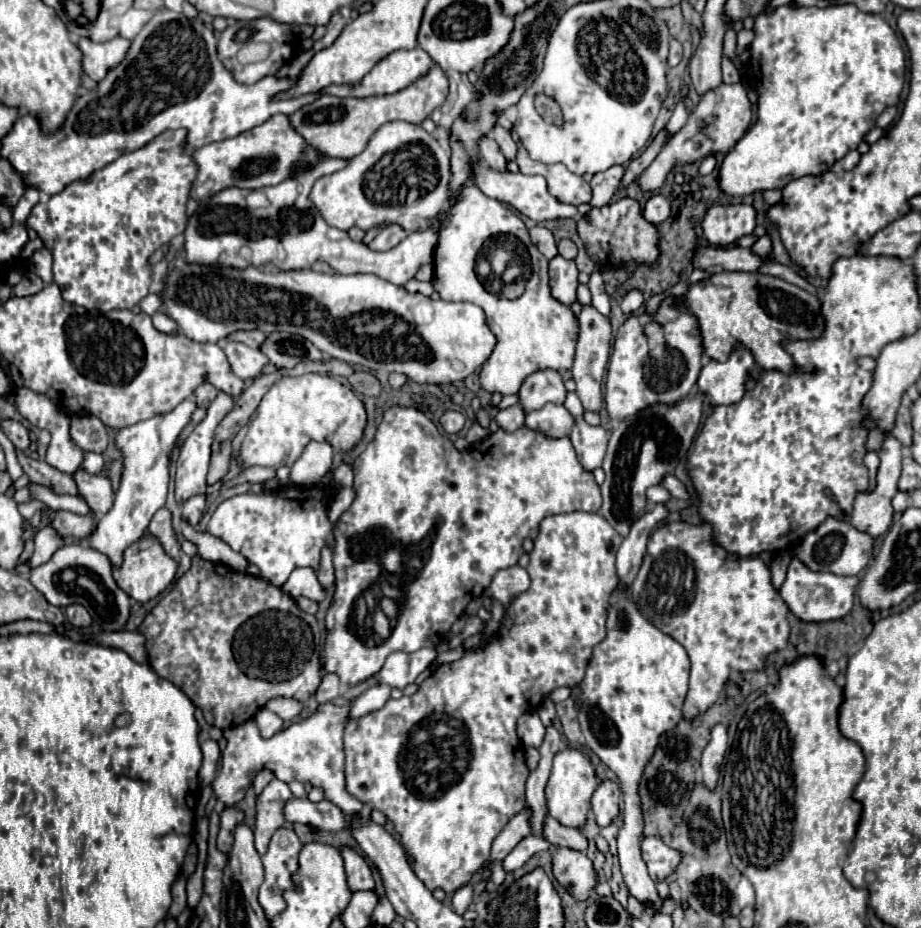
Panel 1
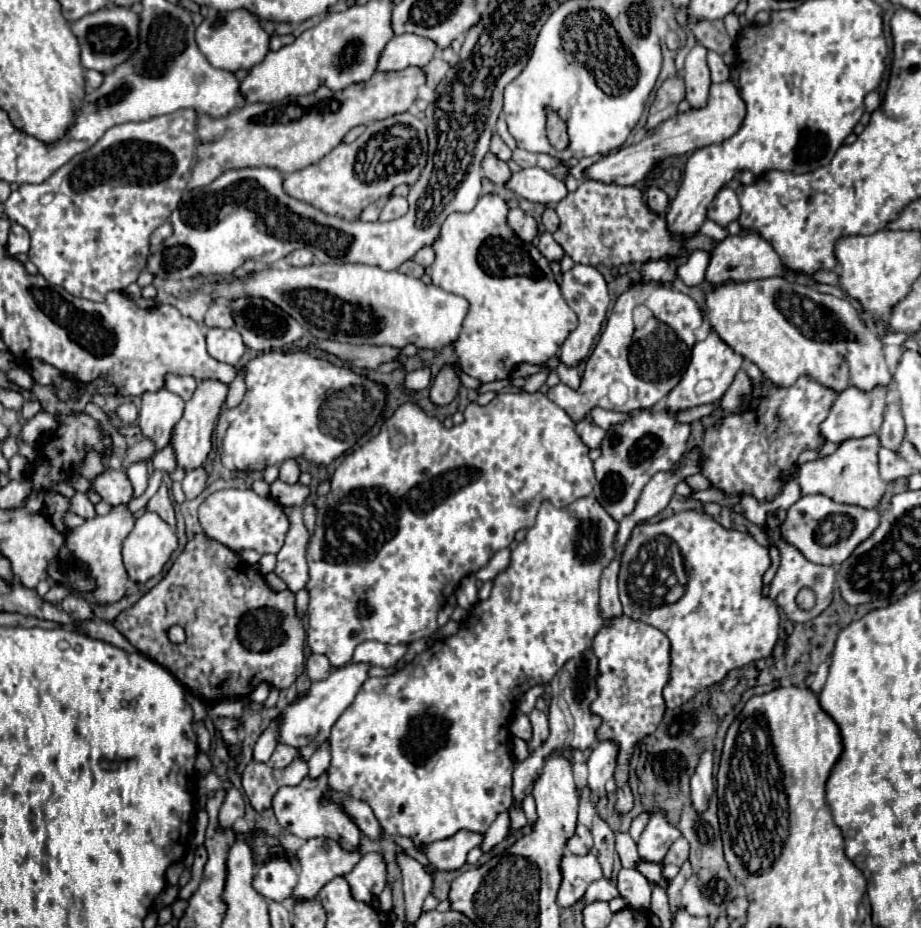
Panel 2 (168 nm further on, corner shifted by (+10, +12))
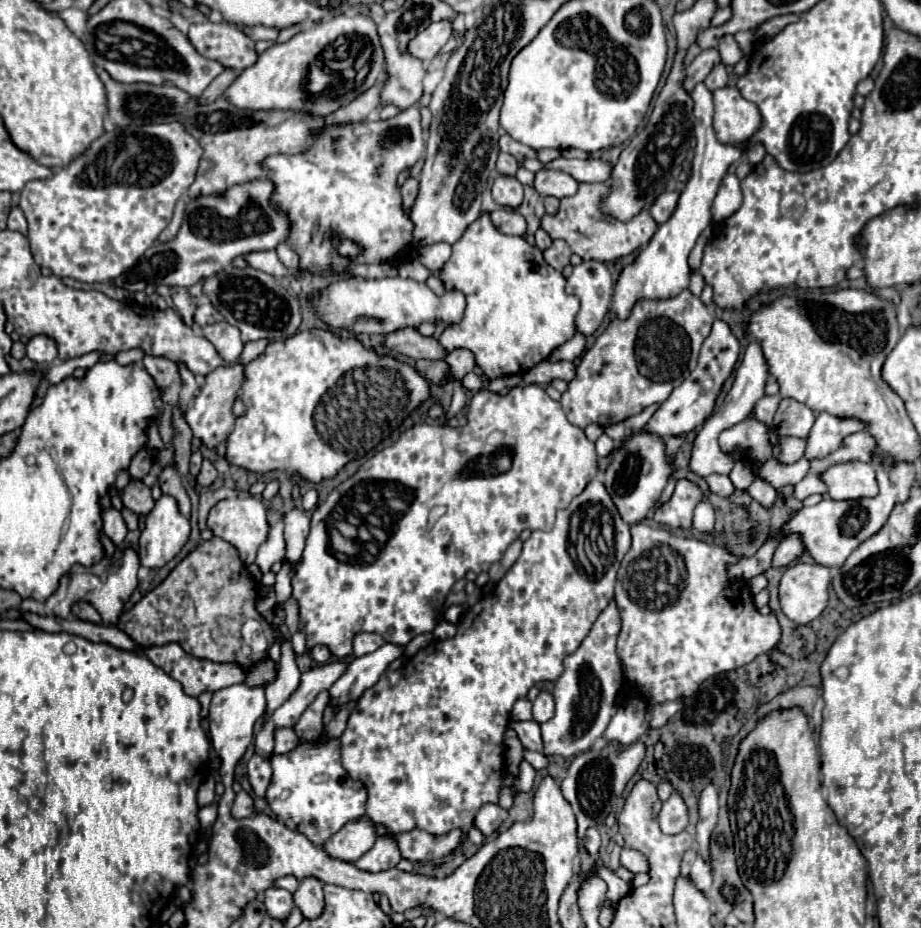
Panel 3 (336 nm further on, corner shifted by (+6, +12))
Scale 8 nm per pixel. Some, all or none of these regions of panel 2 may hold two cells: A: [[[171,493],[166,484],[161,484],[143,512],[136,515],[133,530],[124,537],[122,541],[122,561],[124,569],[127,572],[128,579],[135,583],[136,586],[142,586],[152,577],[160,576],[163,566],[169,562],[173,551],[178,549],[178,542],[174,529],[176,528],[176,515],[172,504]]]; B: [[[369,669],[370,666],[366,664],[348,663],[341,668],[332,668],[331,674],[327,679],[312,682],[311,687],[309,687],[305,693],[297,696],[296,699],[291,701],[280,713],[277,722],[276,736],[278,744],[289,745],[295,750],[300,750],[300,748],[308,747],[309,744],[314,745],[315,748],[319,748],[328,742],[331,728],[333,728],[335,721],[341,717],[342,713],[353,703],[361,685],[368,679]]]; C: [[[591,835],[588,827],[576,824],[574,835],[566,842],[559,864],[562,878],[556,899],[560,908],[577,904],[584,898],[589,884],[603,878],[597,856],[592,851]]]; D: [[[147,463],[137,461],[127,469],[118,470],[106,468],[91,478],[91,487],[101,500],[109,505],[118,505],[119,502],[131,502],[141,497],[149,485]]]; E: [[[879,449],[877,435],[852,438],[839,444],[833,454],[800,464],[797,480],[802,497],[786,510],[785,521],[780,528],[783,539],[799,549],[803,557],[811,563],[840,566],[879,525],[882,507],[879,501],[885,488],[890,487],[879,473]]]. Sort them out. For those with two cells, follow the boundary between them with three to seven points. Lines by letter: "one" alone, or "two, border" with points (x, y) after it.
A: two, border (143, 511), (154, 512), (173, 529)
B: one
C: two, border (565, 849), (577, 854), (591, 851)
D: two, border (126, 469), (125, 474), (131, 486), (132, 499)
E: two, border (802, 495), (825, 494), (846, 504), (880, 509)

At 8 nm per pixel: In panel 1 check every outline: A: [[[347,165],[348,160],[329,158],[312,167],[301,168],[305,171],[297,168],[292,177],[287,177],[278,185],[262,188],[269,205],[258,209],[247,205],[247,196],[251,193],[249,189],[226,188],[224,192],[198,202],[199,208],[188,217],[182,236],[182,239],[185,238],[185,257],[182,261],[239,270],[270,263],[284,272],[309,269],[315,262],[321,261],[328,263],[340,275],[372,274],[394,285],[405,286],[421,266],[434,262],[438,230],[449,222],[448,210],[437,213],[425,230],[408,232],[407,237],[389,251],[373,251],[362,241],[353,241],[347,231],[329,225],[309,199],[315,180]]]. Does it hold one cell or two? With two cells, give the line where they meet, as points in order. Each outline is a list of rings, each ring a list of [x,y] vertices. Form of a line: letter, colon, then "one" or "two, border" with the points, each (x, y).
A: one

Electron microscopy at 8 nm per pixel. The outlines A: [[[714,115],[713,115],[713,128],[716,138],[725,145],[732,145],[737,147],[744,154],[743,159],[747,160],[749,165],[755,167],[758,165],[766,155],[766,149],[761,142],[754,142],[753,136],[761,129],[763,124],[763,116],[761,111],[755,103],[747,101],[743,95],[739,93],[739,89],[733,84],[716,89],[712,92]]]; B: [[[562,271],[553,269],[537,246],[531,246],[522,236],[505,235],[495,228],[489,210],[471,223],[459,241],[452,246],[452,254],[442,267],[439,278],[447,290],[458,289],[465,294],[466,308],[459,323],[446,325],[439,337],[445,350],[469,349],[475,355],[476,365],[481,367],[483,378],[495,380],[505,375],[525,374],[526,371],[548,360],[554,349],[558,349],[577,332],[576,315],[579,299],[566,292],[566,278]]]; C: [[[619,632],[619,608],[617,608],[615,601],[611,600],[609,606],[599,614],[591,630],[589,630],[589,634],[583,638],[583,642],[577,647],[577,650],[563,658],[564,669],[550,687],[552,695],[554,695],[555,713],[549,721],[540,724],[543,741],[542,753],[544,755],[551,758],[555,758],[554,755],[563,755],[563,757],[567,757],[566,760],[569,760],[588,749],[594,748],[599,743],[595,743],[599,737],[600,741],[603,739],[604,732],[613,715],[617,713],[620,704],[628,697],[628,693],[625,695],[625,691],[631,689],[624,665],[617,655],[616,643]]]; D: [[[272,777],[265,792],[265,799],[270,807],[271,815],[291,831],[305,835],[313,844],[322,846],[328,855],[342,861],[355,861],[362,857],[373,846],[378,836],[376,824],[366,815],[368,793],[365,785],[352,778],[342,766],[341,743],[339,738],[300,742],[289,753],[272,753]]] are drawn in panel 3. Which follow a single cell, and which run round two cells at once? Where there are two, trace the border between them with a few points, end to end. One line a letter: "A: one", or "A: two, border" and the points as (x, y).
A: one
B: one
C: one
D: two, border (365, 814), (363, 813), (357, 818), (346, 822), (321, 845)

